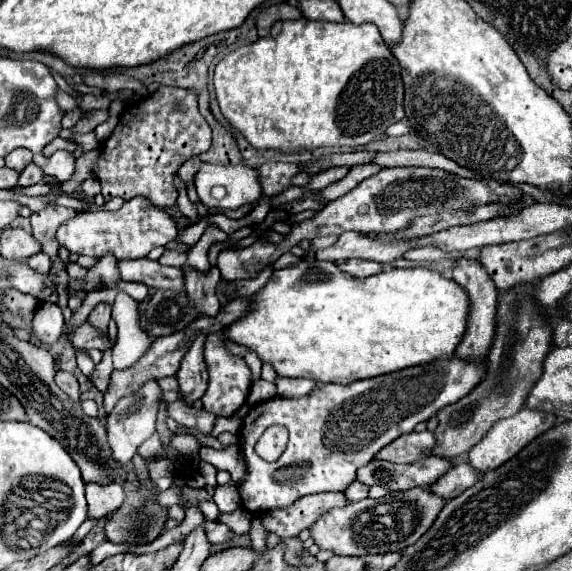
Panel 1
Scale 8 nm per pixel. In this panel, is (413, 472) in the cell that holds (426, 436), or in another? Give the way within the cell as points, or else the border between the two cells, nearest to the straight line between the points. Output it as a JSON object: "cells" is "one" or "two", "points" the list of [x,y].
{"cells":"two","points":[[375,460],[386,460],[391,461],[392,463],[408,464],[415,463],[424,455],[428,455]]}

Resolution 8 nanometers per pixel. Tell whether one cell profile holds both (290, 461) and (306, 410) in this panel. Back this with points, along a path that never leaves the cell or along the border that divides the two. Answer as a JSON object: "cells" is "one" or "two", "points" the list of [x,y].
{"cells":"one","points":[[299,456]]}

